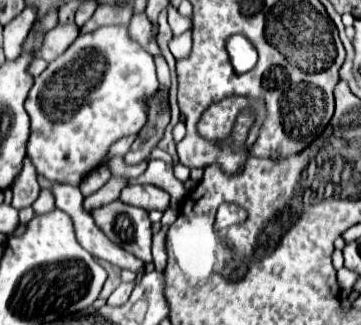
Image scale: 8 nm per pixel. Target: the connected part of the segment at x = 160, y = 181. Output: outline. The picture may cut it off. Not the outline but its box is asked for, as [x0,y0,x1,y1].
[134,159,186,211]

